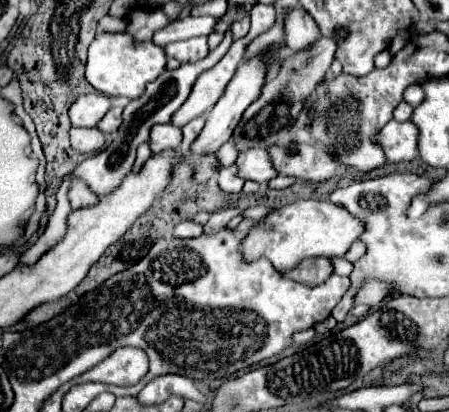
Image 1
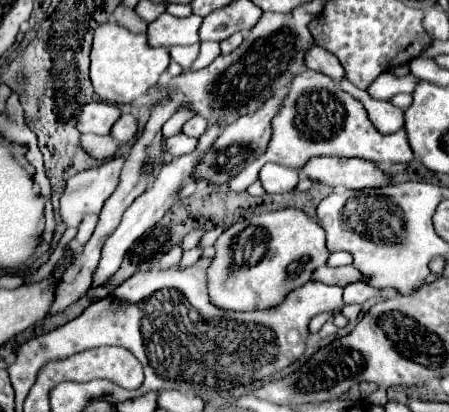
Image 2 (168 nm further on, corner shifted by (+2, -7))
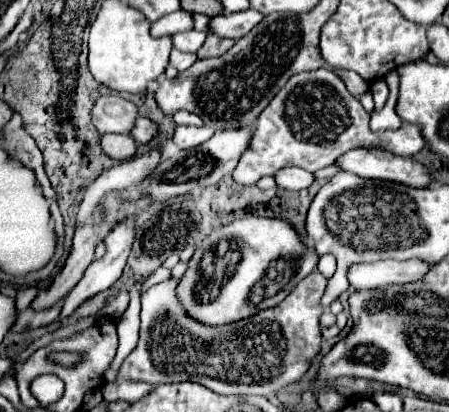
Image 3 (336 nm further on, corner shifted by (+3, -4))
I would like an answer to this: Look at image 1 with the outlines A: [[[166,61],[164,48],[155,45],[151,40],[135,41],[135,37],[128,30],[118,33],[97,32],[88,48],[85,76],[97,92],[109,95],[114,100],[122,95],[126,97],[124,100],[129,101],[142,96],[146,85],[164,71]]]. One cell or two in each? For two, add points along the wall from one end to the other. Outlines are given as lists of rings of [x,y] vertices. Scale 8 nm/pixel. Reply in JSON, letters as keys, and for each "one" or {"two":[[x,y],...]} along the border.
{"A":"one"}

